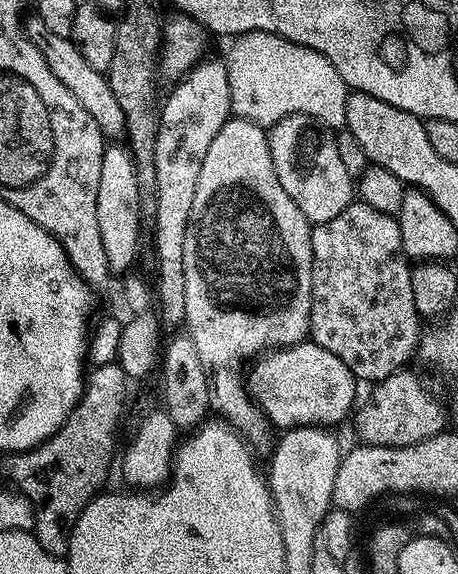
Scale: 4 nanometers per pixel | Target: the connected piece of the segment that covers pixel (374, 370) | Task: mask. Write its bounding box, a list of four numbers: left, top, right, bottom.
[310,202,422,382]

